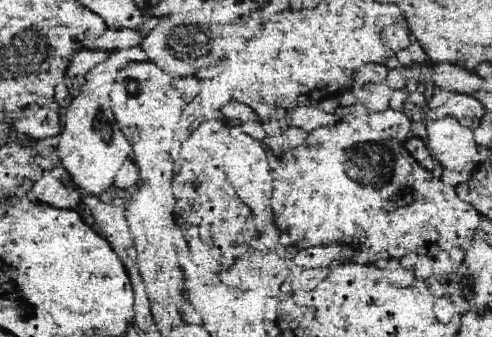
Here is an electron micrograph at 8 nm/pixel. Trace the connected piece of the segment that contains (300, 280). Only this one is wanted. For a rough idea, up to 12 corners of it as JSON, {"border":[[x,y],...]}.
{"border":[[294,268],[294,288],[312,290],[330,268]]}

